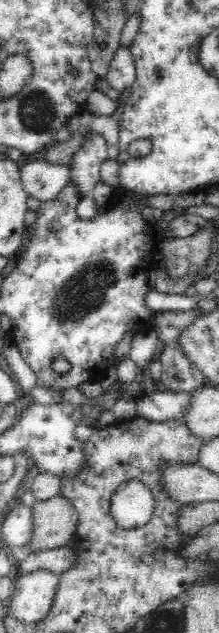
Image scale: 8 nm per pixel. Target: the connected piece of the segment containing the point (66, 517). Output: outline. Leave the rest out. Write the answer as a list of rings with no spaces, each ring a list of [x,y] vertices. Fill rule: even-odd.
[[[61,494],[36,502],[32,518],[33,531],[29,548],[33,552],[67,546],[72,543],[79,525],[74,505]]]

